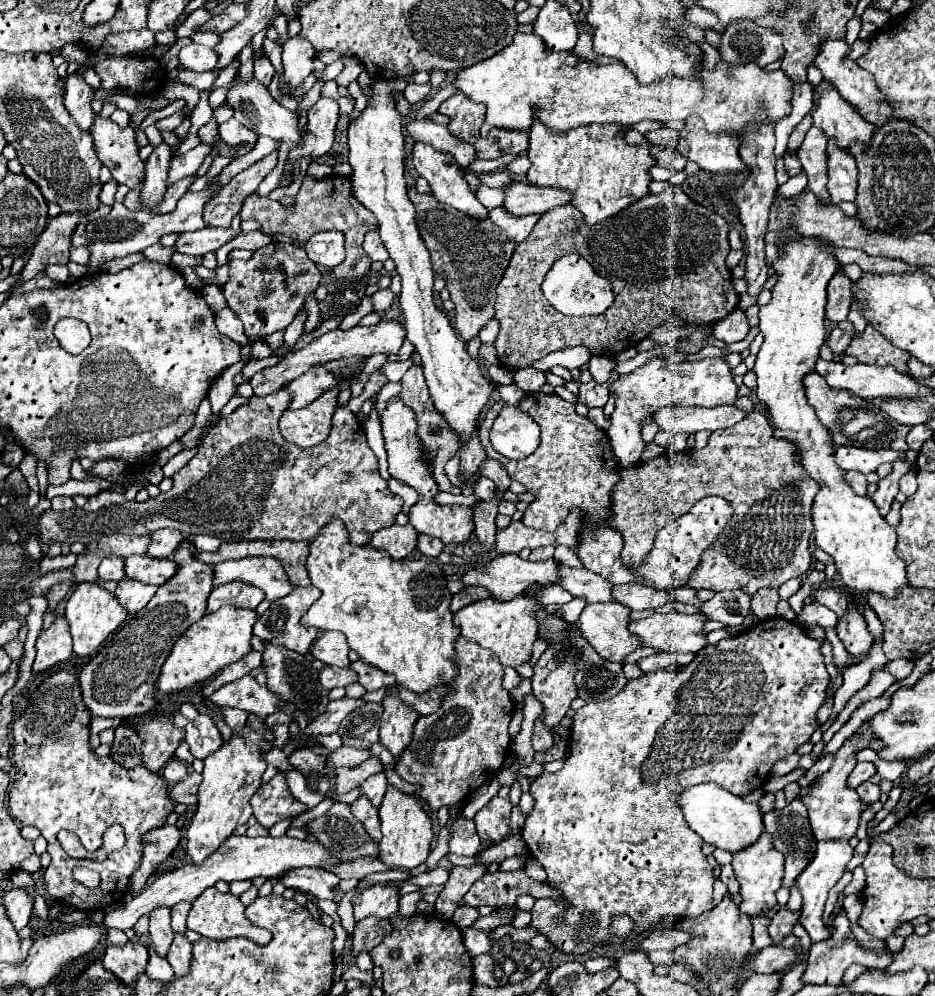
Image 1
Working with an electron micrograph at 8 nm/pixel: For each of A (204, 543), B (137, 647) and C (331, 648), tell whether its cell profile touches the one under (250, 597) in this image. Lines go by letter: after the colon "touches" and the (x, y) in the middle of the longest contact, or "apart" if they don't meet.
A: apart
B: touches (208, 598)
C: apart

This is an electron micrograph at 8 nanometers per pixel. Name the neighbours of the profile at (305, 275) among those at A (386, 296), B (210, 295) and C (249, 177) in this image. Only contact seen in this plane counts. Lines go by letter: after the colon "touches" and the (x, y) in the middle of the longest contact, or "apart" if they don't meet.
A: apart
B: touches (223, 294)
C: apart

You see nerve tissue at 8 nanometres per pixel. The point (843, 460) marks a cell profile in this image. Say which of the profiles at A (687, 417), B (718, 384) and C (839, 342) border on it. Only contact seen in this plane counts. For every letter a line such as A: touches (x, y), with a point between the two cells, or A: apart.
A: apart
B: apart
C: apart

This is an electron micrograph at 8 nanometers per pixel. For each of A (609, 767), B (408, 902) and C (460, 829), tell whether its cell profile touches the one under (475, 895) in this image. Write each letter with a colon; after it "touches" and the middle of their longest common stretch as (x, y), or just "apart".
A: touches (550, 896)
B: apart
C: apart

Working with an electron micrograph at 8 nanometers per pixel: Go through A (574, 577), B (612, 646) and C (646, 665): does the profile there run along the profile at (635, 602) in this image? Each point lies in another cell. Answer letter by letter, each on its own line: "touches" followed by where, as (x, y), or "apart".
A: touches (612, 593)
B: touches (623, 604)
C: apart

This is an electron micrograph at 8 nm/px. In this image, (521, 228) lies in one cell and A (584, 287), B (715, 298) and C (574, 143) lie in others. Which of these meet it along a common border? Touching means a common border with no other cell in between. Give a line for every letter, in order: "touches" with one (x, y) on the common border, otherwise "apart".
A: apart
B: touches (530, 232)
C: apart

